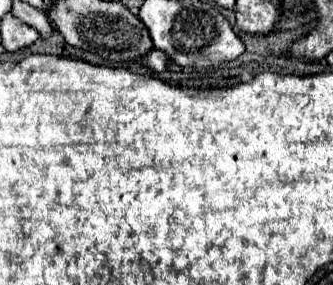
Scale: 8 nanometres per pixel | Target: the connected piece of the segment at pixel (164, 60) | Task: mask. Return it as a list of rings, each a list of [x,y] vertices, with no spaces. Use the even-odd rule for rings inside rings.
[[[152,50],[152,52],[148,52],[146,56],[144,56],[144,66],[148,66],[150,70],[154,70],[154,72],[164,72],[166,70],[166,66],[168,66],[168,56],[164,54],[164,52],[160,52],[160,50]]]

